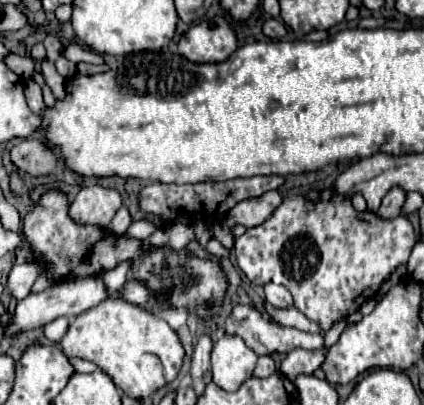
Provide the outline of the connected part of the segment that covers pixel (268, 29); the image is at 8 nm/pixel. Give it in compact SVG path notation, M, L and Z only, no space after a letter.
M268 19L266 23L264 23L264 35L266 37L270 37L270 39L282 39L288 31L286 31L286 27L284 27L284 23L282 21L278 21L278 19Z

